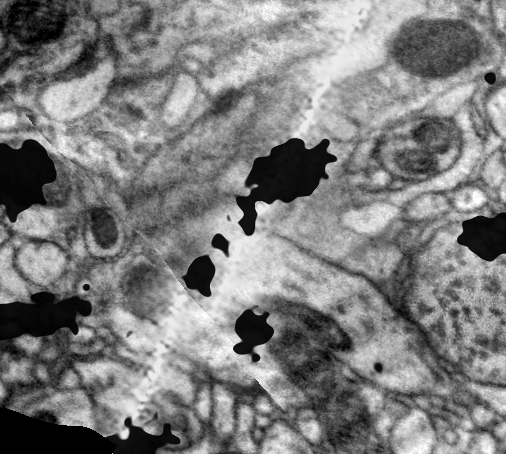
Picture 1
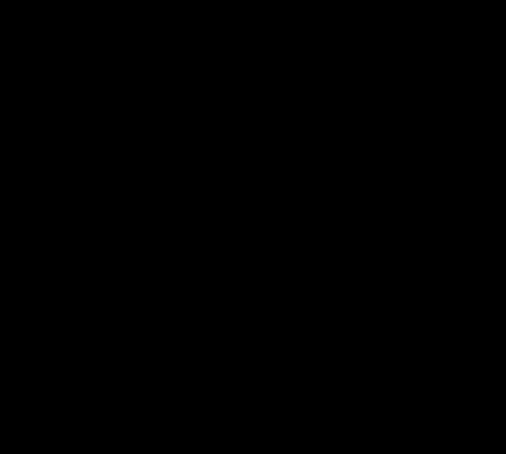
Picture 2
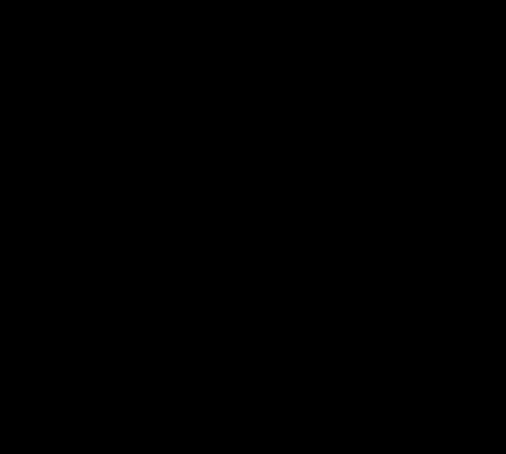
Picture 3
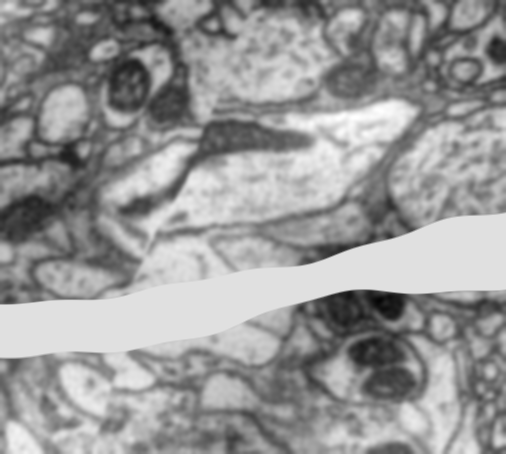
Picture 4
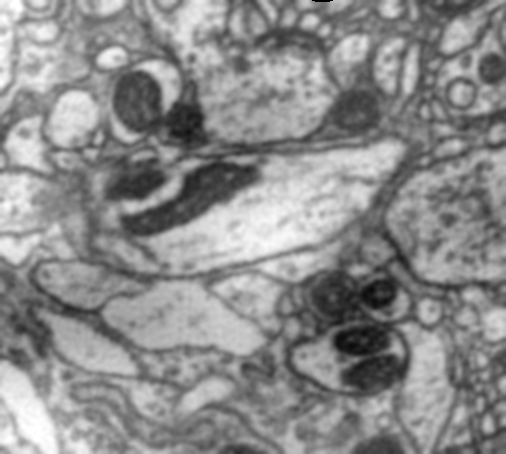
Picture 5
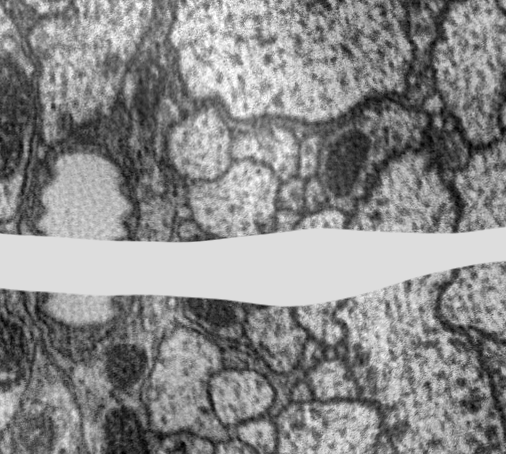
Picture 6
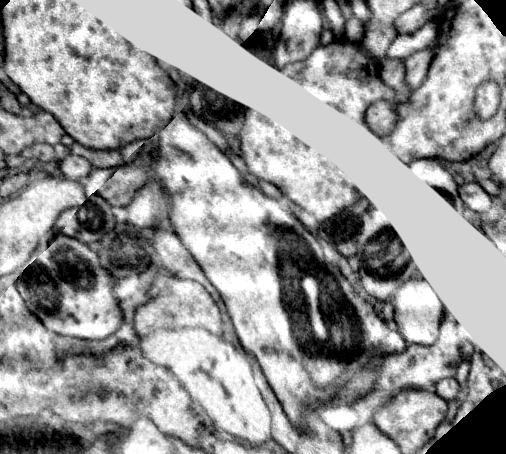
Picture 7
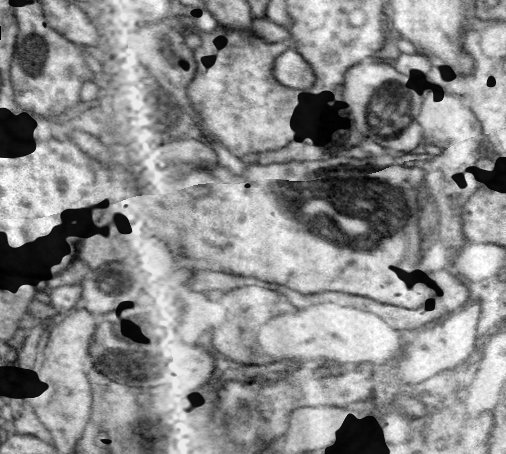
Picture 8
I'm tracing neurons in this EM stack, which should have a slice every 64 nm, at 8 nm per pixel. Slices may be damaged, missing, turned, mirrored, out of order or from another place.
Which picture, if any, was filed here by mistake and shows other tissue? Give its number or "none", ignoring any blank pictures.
6

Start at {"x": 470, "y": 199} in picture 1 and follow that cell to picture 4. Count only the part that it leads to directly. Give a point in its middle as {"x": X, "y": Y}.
{"x": 442, "y": 327}

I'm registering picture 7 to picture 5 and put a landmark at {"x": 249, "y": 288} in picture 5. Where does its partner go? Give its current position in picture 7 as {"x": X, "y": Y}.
{"x": 189, "y": 298}

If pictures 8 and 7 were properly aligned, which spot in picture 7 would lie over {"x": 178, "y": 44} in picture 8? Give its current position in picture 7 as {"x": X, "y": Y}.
{"x": 315, "y": 24}

